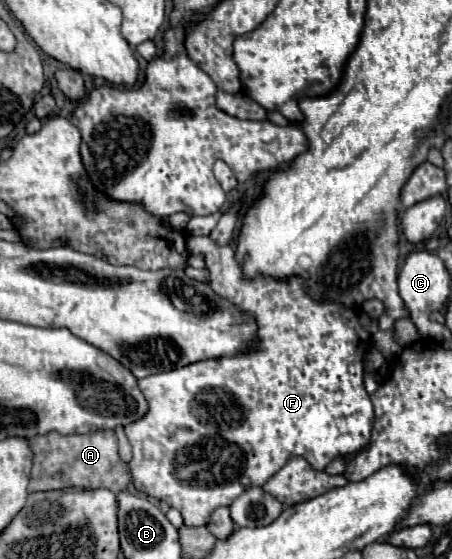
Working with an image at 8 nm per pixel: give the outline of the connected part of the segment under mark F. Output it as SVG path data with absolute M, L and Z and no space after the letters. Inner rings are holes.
M186 236L186 250L190 256L202 256L206 262L206 270L208 270L208 286L222 296L224 300L228 300L230 304L234 304L242 314L248 314L250 318L254 318L256 322L256 336L254 336L254 348L238 352L234 356L218 356L218 358L208 358L208 360L200 360L194 364L188 364L184 368L176 368L170 372L160 372L160 374L152 374L148 378L138 380L138 388L142 390L146 402L148 402L148 412L128 424L126 436L132 444L132 460L128 462L128 470L132 476L132 484L134 488L140 492L144 492L150 498L158 498L164 500L168 506L180 510L184 524L186 526L204 526L210 510L218 508L218 506L230 506L230 502L234 498L238 498L246 488L250 486L262 486L270 476L274 476L282 466L286 466L294 456L302 456L308 460L308 464L314 470L324 470L332 460L340 458L340 456L348 456L354 452L360 452L368 440L370 440L370 432L372 432L372 424L374 424L374 410L372 410L372 402L368 392L364 390L362 384L362 374L364 374L364 350L370 344L370 334L360 326L358 322L358 312L352 308L344 308L338 304L318 304L312 302L306 292L304 292L304 282L300 278L290 278L288 282L276 282L272 278L254 278L254 280L244 280L242 272L238 270L238 264L234 262L234 248L230 244L218 244L216 240L212 240L210 236Z

